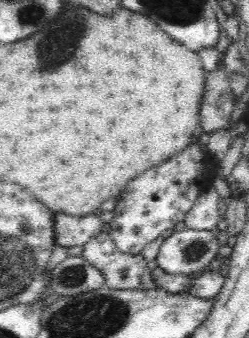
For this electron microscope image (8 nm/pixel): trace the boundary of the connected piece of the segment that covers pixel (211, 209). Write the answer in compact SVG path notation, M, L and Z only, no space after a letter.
M213 186L200 193L192 208L186 213L186 228L217 231L218 221L222 218L219 213L220 198Z

